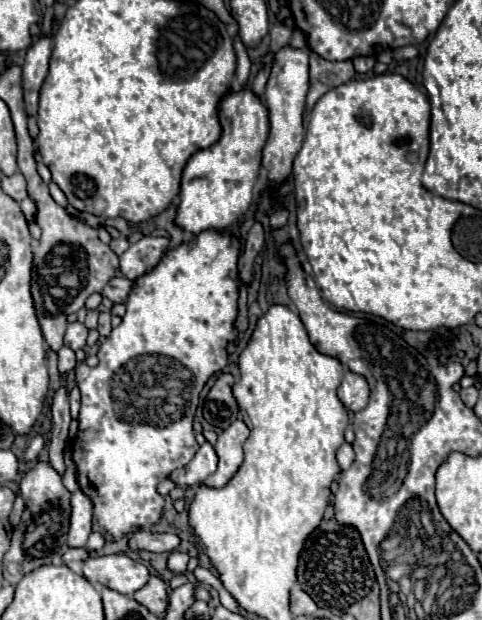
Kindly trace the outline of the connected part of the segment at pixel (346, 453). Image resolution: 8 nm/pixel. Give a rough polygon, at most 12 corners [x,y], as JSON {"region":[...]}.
{"region":[[350,443],[338,449],[340,467],[348,469],[354,461],[354,451]]}

